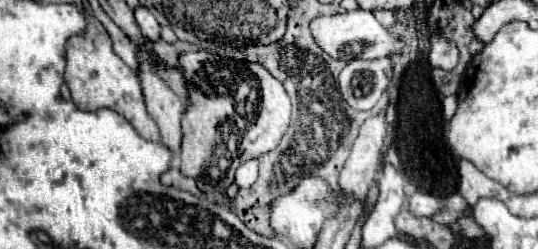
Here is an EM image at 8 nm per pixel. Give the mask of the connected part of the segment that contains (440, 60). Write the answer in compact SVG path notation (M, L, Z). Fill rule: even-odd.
M431 36L431 52L429 52L431 66L439 66L441 70L453 70L457 66L457 56L459 50L453 42L441 36Z

